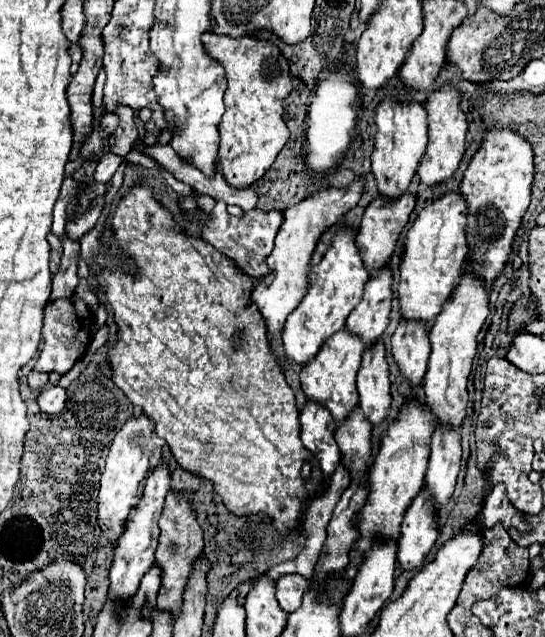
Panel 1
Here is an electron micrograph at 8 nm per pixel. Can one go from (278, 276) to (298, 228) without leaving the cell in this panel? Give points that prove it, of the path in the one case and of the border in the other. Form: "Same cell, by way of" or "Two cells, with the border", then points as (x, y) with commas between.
Same cell, by way of (294, 254)

